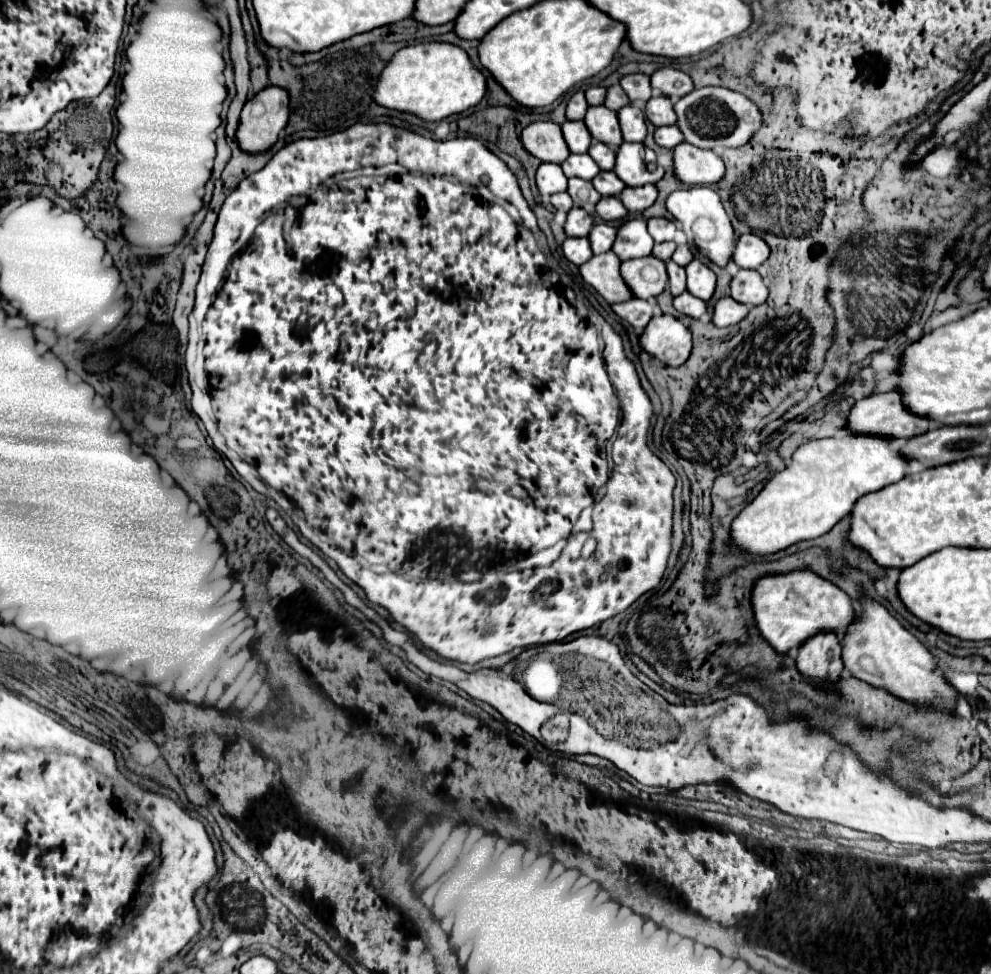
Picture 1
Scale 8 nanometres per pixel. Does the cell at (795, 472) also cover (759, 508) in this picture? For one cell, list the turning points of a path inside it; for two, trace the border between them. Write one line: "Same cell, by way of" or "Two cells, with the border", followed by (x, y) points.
Same cell, by way of (775, 489)

